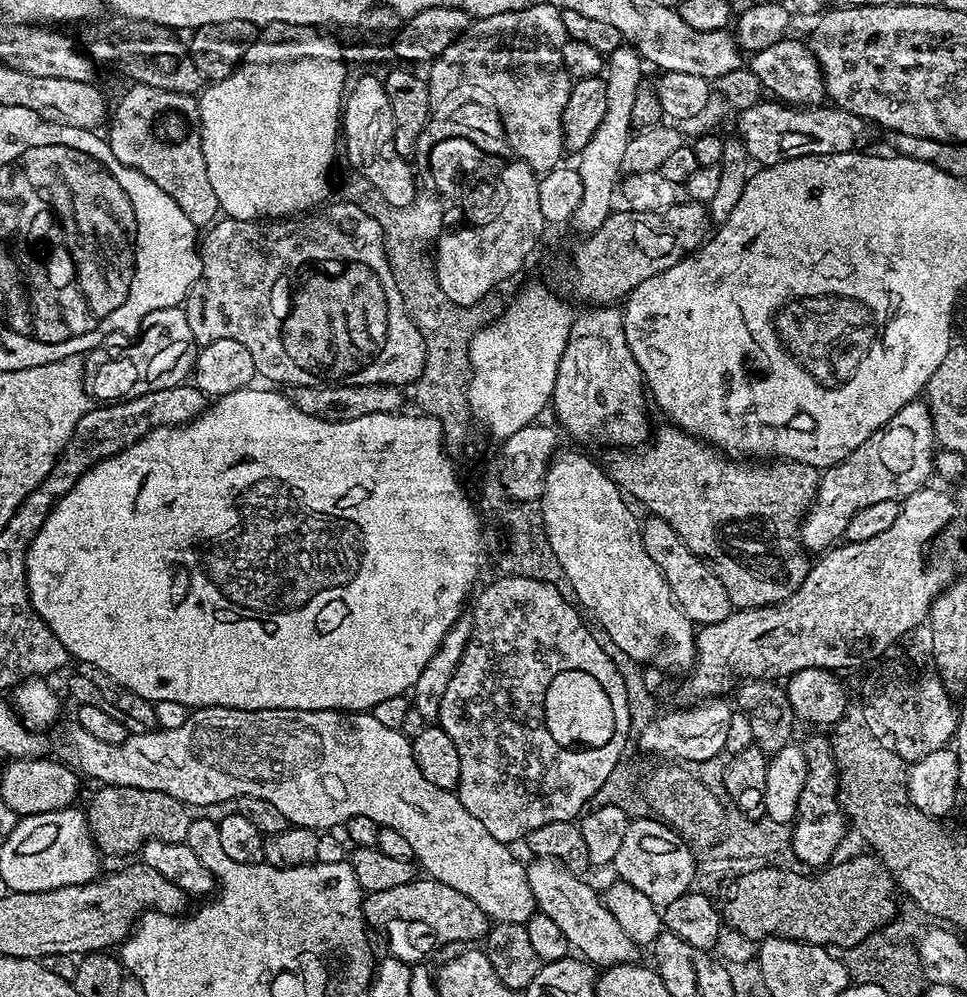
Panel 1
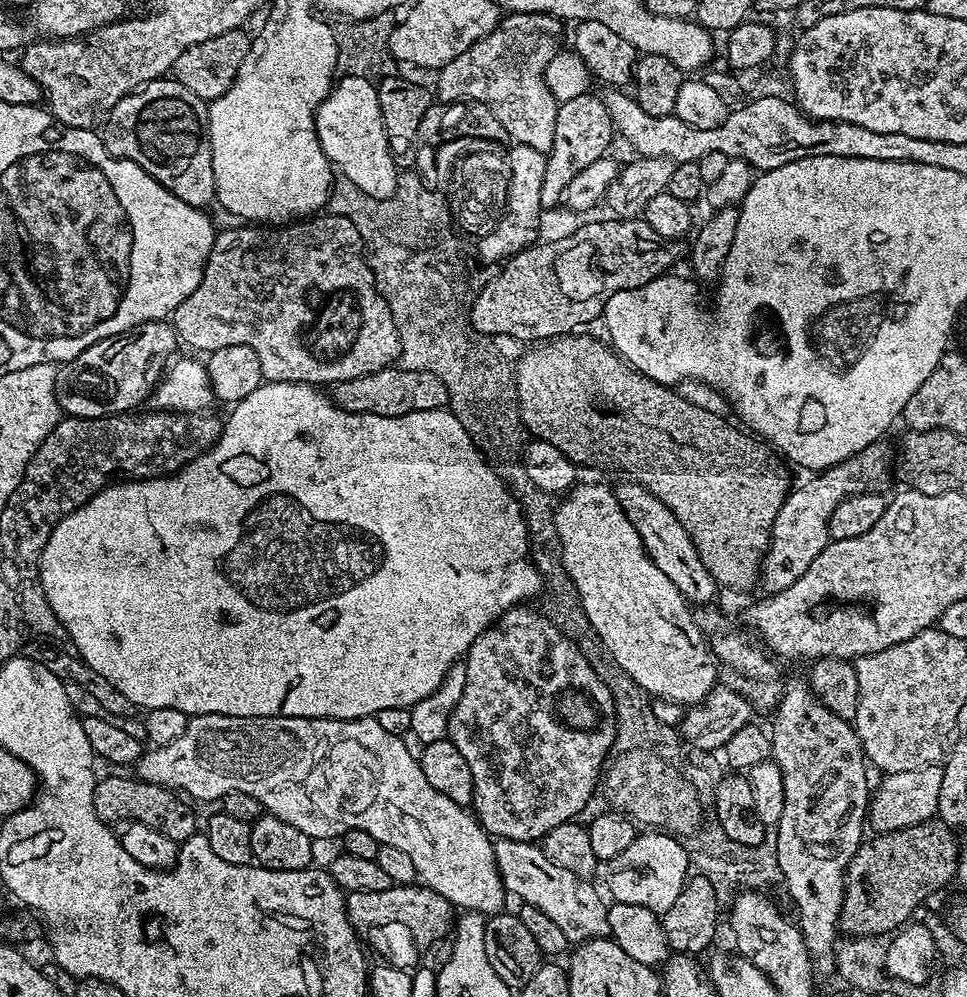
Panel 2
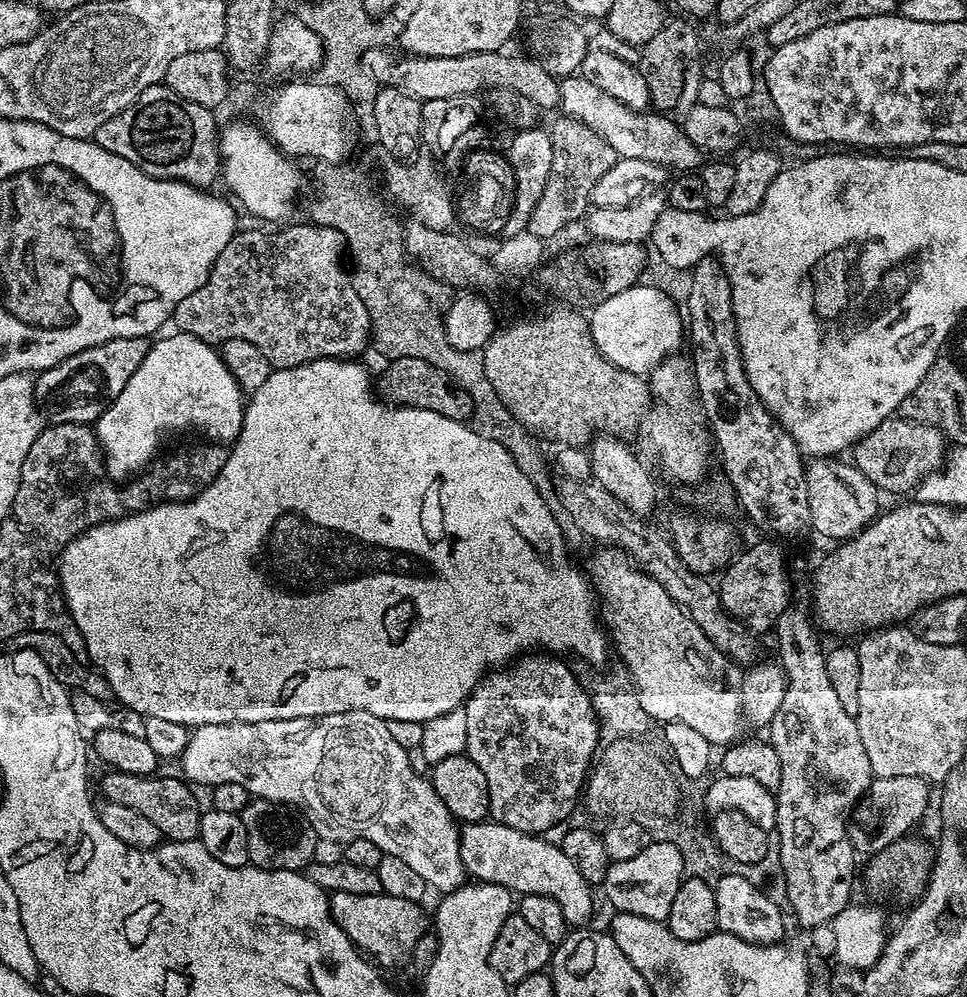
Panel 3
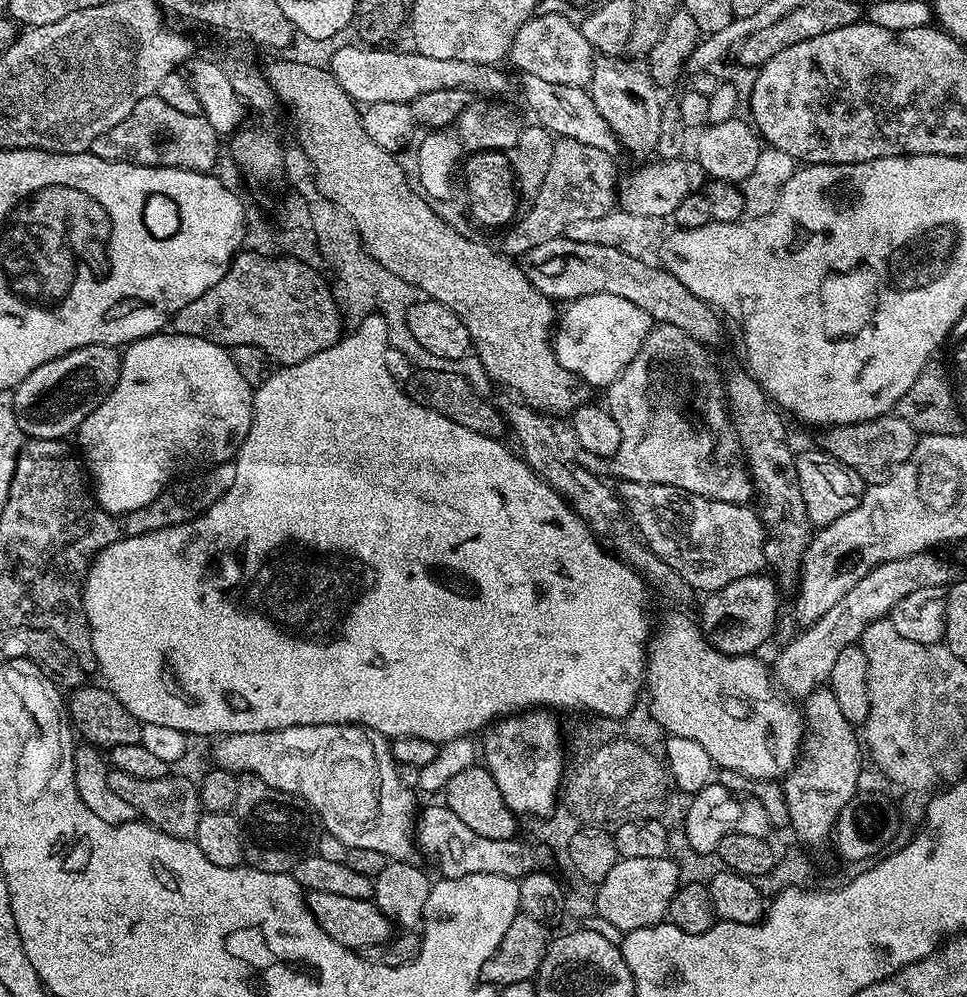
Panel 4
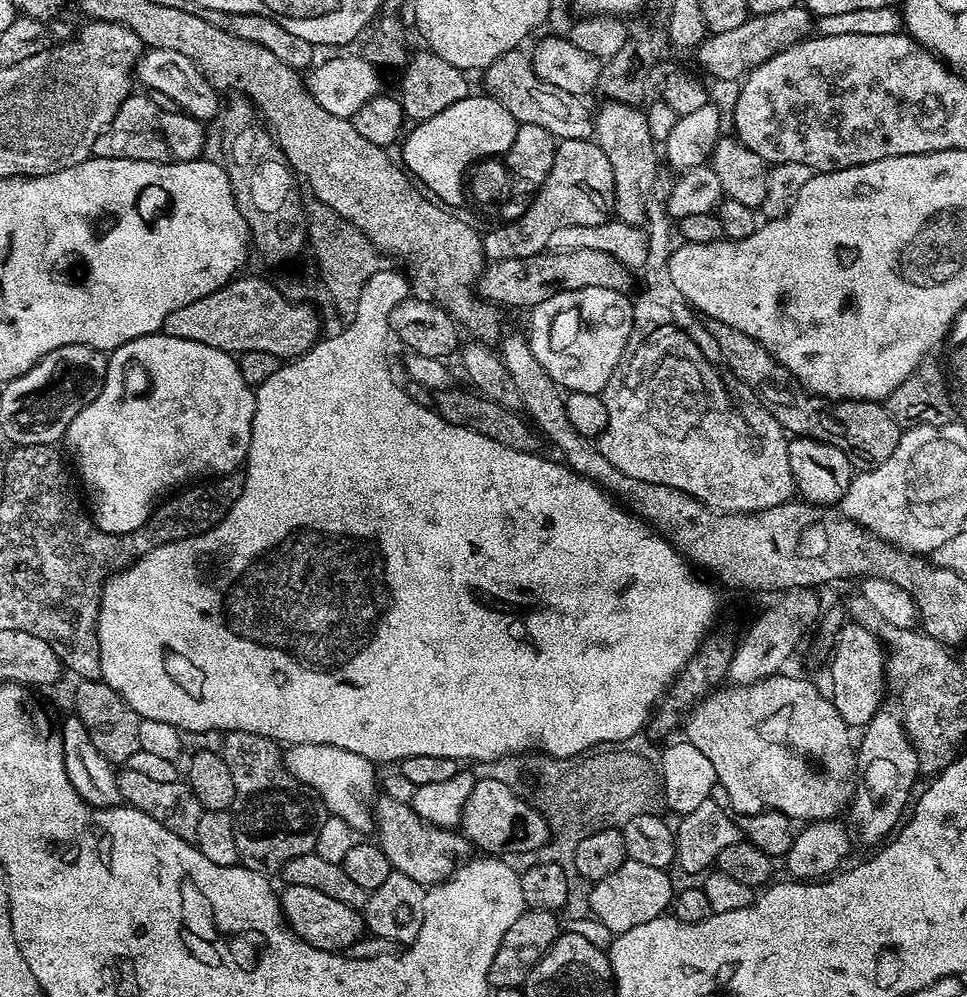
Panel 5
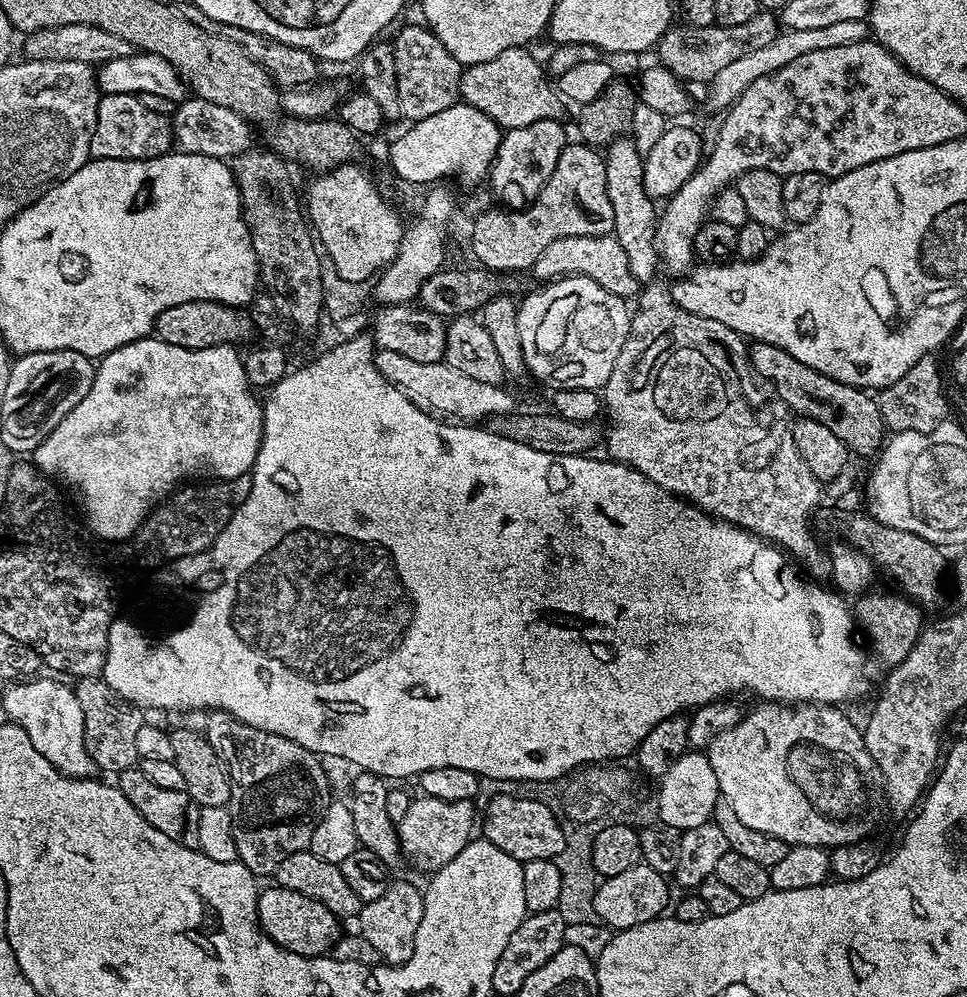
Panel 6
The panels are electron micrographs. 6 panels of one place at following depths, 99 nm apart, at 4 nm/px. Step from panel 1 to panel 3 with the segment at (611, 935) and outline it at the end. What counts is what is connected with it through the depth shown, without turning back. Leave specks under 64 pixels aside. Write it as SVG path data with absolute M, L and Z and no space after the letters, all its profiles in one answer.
M481 822L478 824L465 824L460 828L460 853L464 863L465 873L473 881L486 884L497 884L508 889L513 894L525 896L526 894L542 894L552 896L558 906L562 906L562 914L566 914L566 922L570 926L584 926L589 923L592 916L593 885L588 883L582 874L578 874L578 866L566 858L559 843L548 841L536 834L519 832L510 826L502 826L495 822Z

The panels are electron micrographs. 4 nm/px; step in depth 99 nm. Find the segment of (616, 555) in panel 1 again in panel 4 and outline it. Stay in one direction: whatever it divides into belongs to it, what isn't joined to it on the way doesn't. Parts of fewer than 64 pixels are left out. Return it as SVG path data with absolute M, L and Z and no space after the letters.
M672 612L660 624L660 629L655 629L653 636L648 641L648 658L646 661L646 696L652 699L650 711L652 717L660 723L661 728L669 737L681 736L682 738L693 739L706 750L706 753L712 759L713 765L717 769L725 768L746 774L755 780L776 780L783 778L792 771L800 754L800 746L804 739L806 731L806 721L799 703L793 702L777 685L774 683L773 673L763 664L762 661L756 660L755 655L751 656L727 656L725 652L719 652L713 644L708 643L708 637L704 635L699 623L688 616L683 616L680 612Z

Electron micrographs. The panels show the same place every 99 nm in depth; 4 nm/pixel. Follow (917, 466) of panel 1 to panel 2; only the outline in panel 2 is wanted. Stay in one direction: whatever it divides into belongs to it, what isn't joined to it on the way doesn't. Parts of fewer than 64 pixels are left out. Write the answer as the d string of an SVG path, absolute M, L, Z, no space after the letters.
M877 442L866 446L866 450L856 456L817 471L813 480L789 491L778 510L778 518L774 520L768 553L764 556L762 575L758 581L759 587L765 588L765 593L773 594L794 586L794 582L798 582L798 578L810 570L810 562L814 562L814 558L818 558L818 554L822 554L830 542L828 523L843 500L857 496L859 492L870 492L881 487L879 484L894 468L893 449L891 452L886 445Z

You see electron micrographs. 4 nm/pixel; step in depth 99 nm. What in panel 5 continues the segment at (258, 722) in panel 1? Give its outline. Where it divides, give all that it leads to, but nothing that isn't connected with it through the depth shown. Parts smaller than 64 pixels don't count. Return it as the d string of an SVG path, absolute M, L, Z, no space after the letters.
M294 744L283 753L284 767L294 778L310 786L320 796L331 815L342 818L357 834L371 833L374 828L374 809L378 797L377 765L354 750L325 744Z

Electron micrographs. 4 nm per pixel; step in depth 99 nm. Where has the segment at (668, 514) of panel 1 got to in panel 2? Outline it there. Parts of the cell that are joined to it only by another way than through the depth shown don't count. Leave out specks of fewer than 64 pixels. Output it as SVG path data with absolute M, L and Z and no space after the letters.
M580 334L558 336L554 340L537 343L529 347L532 349L516 364L516 404L520 407L521 422L528 427L529 437L550 442L550 446L558 446L563 459L573 460L584 468L609 468L612 472L625 472L623 475L627 479L633 480L635 484L646 486L646 490L650 490L650 494L654 494L658 502L666 502L666 506L670 506L670 511L674 513L674 518L682 522L686 534L690 534L690 542L694 542L694 550L698 550L706 570L710 570L710 574L721 589L752 587L755 589L762 575L762 565L764 556L768 553L774 520L778 518L778 510L790 491L789 465L767 443L761 442L755 435L741 430L735 423L727 424L718 413L711 412L700 404L691 404L686 397L679 396L675 387L659 384L658 381L651 380L649 376L633 368L603 339L600 341L592 336L576 335Z

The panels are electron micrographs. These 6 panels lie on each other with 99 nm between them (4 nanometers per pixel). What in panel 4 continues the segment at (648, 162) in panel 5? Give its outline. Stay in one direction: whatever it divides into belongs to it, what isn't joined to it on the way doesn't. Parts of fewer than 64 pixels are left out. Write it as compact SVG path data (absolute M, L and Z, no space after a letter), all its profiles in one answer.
M620 56L597 59L592 65L592 80L587 91L591 92L594 106L598 106L602 118L606 118L619 147L625 148L632 156L648 158L656 151L662 125L662 99L656 93L659 92L658 85L641 65L639 68L636 64L639 63Z

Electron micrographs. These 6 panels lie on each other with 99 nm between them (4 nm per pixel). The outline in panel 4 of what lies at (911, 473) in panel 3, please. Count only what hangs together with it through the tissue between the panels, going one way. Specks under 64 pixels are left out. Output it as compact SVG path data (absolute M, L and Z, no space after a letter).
M889 414L873 420L853 424L834 424L823 429L819 447L838 462L850 466L865 482L883 480L902 462L906 462L916 449L918 433L910 422L900 416Z

